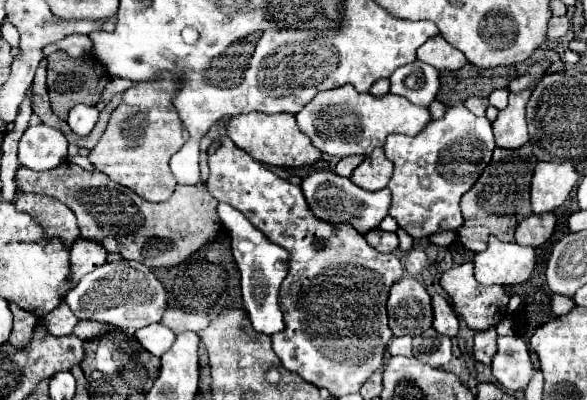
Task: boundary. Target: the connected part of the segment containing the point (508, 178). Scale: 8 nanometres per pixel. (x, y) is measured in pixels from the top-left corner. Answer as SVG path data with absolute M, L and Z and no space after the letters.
M525 144L515 150L507 148L495 148L493 162L487 164L475 186L463 194L461 198L461 210L465 224L457 230L461 244L471 252L483 252L487 246L487 238L493 234L503 242L513 240L517 224L531 216L531 204L529 204L529 188L531 188L531 176L533 166L537 164L537 158L531 150L531 144Z

